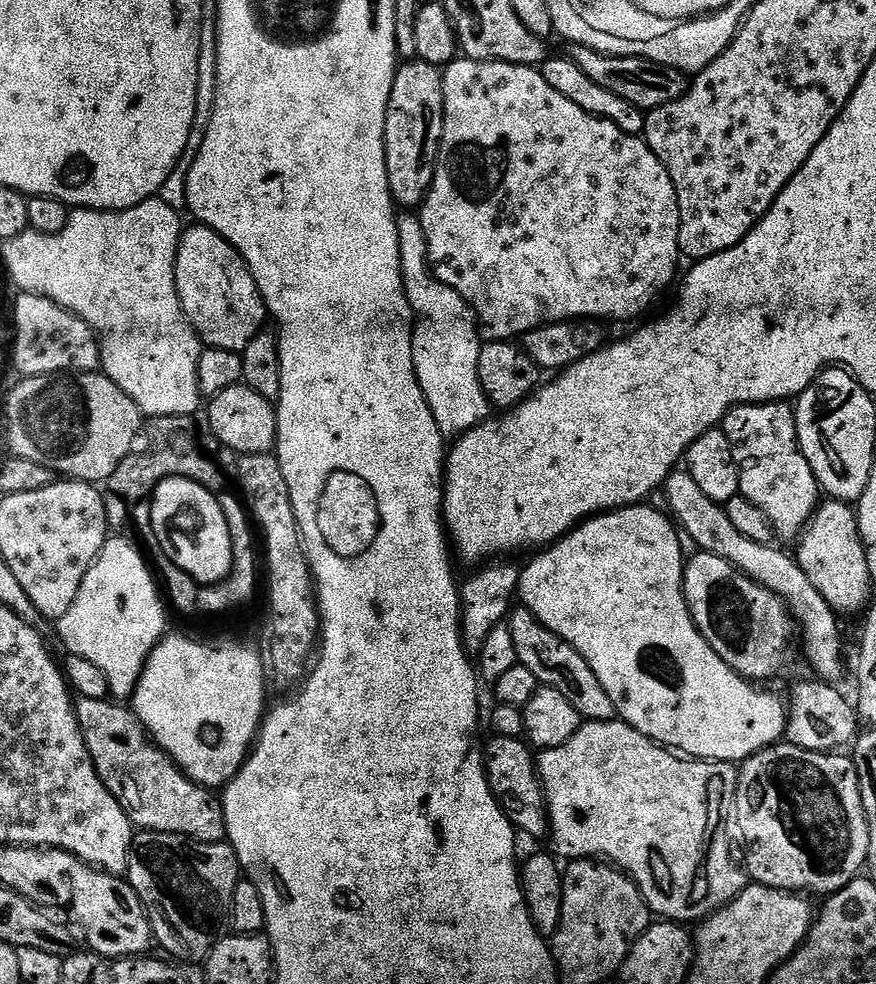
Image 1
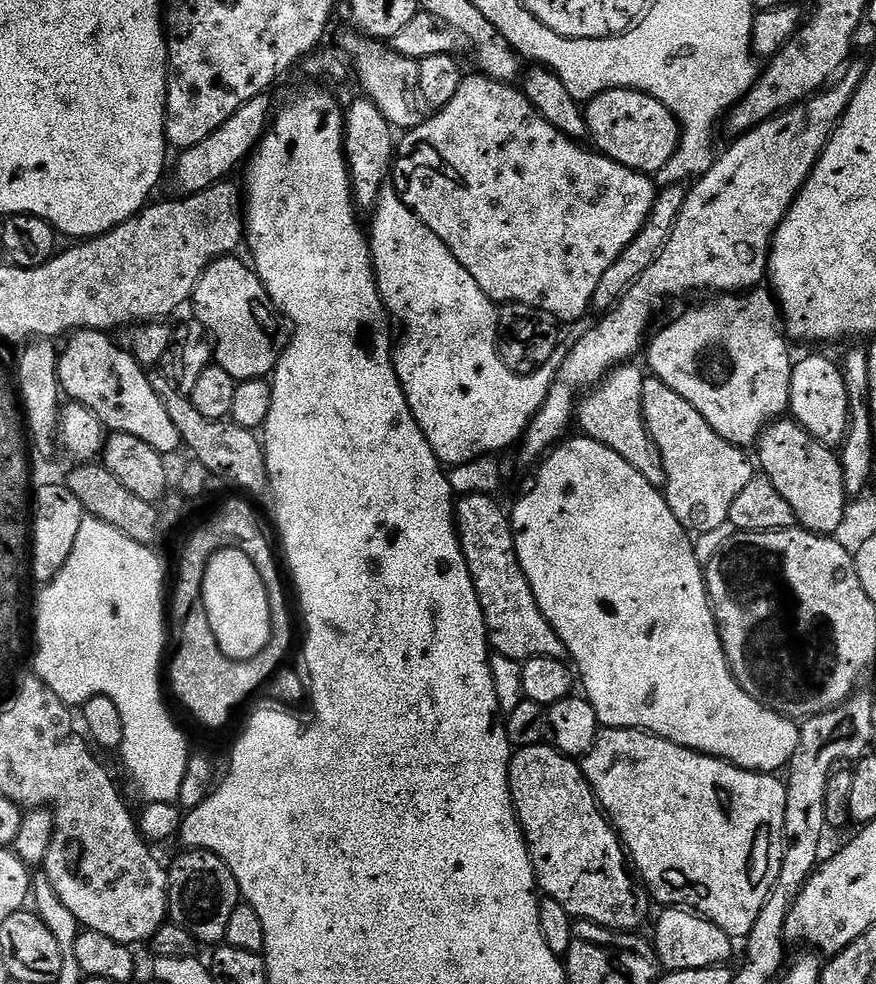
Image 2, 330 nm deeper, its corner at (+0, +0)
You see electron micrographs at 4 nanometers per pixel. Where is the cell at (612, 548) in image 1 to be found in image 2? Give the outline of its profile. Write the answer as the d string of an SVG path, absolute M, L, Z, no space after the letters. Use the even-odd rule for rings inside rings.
M583 434L555 445L547 456L539 461L535 469L536 477L528 488L528 493L510 508L512 532L516 536L516 553L518 562L534 590L534 598L550 626L562 638L568 656L578 673L578 680L584 683L583 695L594 706L594 714L598 714L598 722L604 728L635 728L647 730L653 736L674 742L683 748L692 748L695 752L703 752L706 756L718 756L729 764L737 764L750 772L765 774L779 773L792 760L794 750L798 750L800 729L795 719L781 716L772 708L759 704L740 683L728 665L724 647L720 641L720 631L712 613L712 603L708 597L708 588L704 584L704 568L702 560L696 557L696 548L692 545L693 537L674 518L674 510L666 502L663 491L655 488L626 458L614 454L610 446L602 446L602 442L592 440Z

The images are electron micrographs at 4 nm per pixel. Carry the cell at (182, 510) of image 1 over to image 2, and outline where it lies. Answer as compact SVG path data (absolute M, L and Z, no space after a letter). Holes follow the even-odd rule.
M222 548L216 552L206 566L200 599L205 604L211 629L214 630L222 653L236 661L244 661L254 658L258 654L262 654L262 650L266 650L272 637L272 610L268 601L268 591L262 582L260 571L246 553L237 548Z

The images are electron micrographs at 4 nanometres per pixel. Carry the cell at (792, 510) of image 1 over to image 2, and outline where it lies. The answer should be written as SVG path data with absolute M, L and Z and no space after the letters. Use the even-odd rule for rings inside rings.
M764 286L743 294L716 294L705 300L708 300L705 304L686 309L677 320L670 321L656 337L653 335L647 341L647 371L655 379L666 382L674 394L682 394L726 442L748 450L759 441L765 428L781 419L790 408L794 356L788 353L789 341L782 327L780 305Z

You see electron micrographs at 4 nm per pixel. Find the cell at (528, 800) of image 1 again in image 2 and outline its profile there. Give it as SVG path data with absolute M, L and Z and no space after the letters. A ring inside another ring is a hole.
M551 743L535 744L513 751L508 762L508 785L512 791L516 819L524 832L524 841L528 844L528 853L536 871L539 891L561 904L573 921L613 928L616 932L640 930L648 916L648 890L630 867L626 849L602 811L596 793L584 776L583 767L573 757L563 756Z

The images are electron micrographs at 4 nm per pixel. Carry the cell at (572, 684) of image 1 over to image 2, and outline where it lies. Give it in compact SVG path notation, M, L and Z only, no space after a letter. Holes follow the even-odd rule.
M470 494L459 497L454 504L462 554L482 606L489 645L499 655L521 662L534 656L564 660L568 656L566 646L550 622L546 622L534 598L534 590L518 562L516 536L512 532L509 513L498 501L496 496Z

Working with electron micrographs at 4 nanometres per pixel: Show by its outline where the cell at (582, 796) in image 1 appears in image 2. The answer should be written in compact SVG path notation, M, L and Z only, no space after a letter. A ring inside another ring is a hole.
M604 728L596 736L594 746L583 757L582 767L589 786L596 793L596 799L609 821L614 825L625 849L638 873L639 879L648 890L648 895L660 906L687 906L714 922L733 938L747 938L758 922L758 914L780 873L784 857L784 819L786 818L786 784L783 779L763 772L750 772L737 764L729 764L718 756L706 756L692 748L683 748L674 742L653 736L647 730L635 728Z

